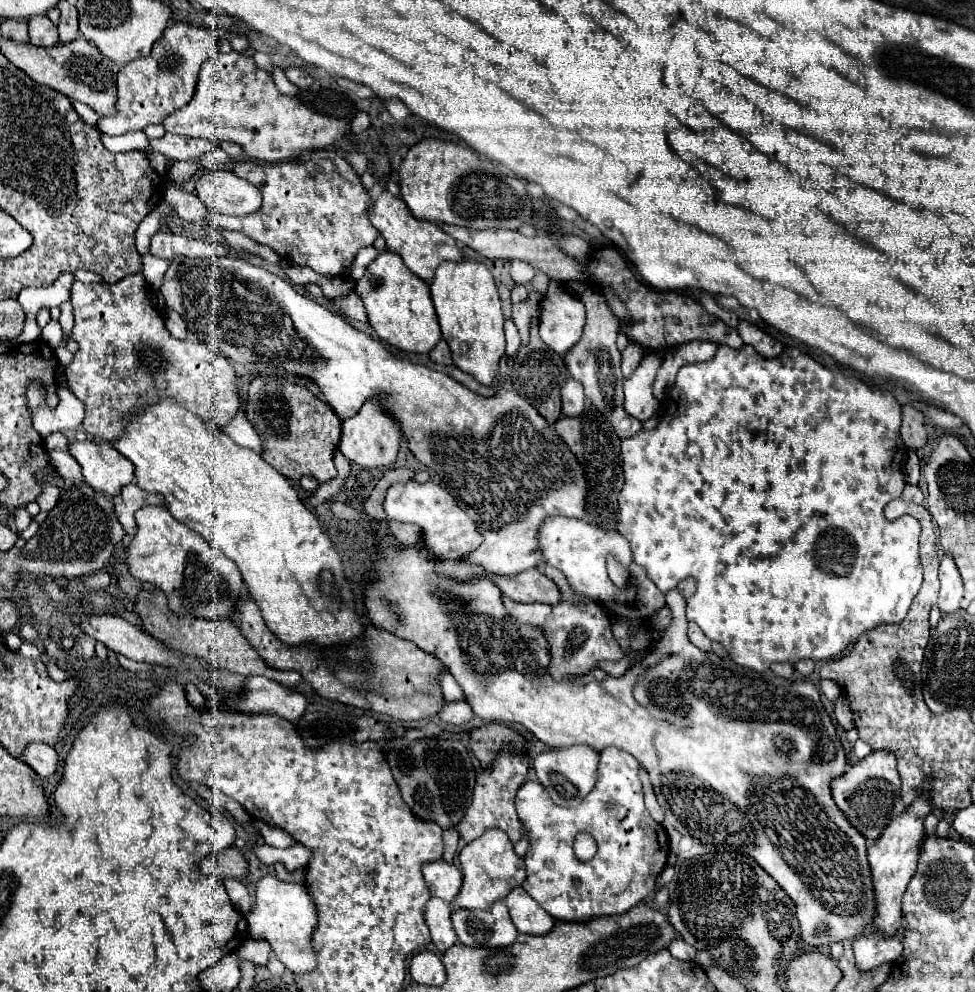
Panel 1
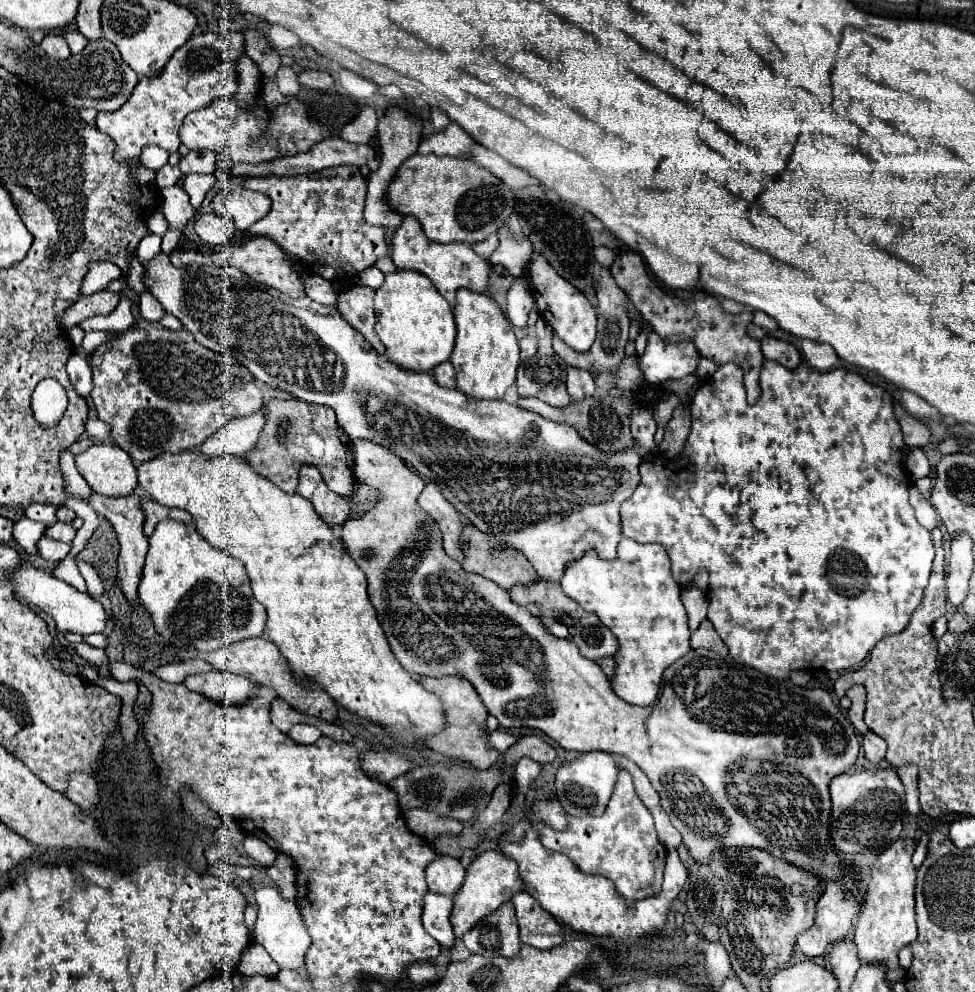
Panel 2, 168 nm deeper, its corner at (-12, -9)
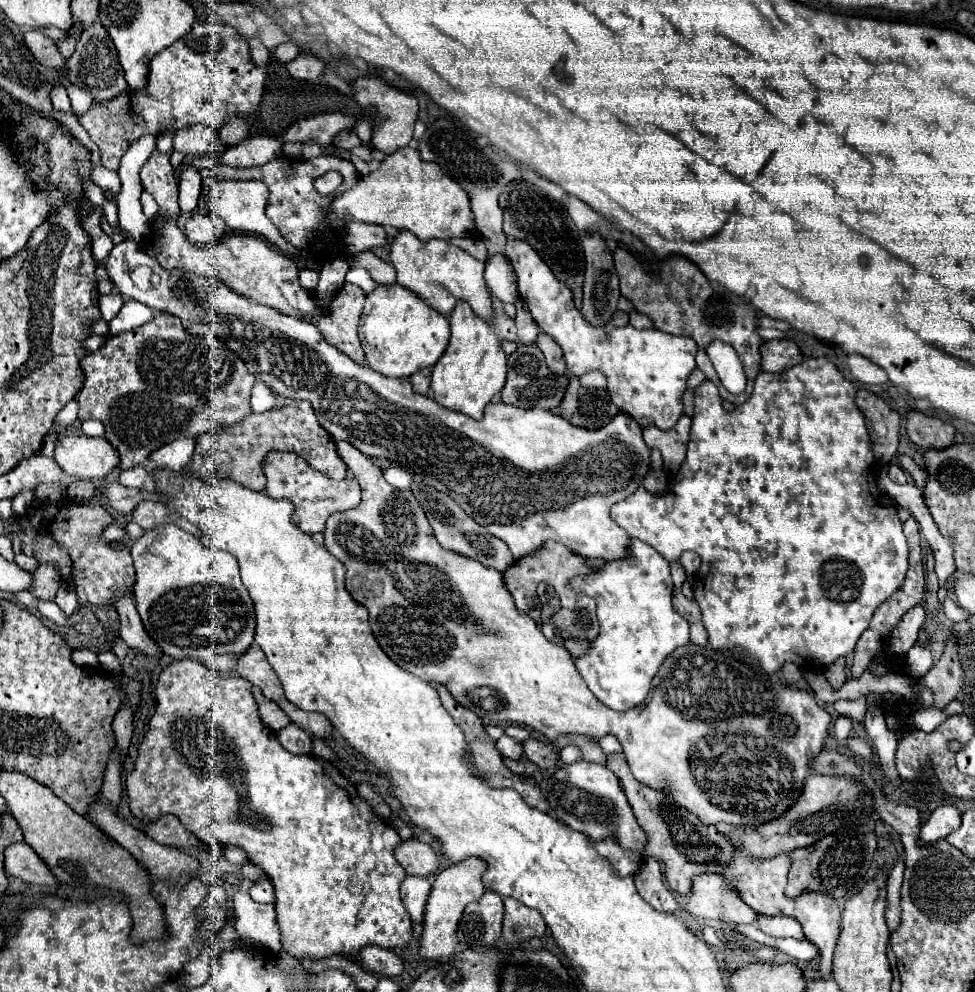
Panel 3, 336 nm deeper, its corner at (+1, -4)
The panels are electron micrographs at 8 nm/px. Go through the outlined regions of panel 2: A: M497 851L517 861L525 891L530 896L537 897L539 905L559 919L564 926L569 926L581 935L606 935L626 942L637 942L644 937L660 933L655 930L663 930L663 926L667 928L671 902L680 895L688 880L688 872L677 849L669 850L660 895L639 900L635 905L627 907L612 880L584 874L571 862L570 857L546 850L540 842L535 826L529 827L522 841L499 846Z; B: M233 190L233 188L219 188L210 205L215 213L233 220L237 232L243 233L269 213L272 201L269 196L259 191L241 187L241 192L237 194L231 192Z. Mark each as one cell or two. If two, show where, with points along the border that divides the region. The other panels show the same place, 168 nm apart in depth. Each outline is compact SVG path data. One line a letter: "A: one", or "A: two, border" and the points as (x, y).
A: one
B: one

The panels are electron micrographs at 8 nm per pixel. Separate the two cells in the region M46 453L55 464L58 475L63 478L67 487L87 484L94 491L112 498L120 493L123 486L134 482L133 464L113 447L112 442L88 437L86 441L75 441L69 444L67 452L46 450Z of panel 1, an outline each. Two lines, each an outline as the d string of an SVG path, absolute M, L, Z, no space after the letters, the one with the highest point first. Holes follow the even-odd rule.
M91 439L69 444L69 452L82 467L84 484L107 497L116 497L123 486L134 482L134 466L112 442Z
M46 450L49 459L55 464L58 475L63 478L67 487L78 487L84 484L82 467L75 461L73 454L67 450Z

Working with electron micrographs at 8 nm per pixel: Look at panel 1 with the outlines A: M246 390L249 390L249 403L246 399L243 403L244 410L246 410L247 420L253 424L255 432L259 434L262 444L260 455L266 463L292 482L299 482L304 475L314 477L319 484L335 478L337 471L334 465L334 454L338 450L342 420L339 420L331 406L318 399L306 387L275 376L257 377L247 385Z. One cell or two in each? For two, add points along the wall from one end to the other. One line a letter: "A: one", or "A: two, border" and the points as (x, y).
A: one

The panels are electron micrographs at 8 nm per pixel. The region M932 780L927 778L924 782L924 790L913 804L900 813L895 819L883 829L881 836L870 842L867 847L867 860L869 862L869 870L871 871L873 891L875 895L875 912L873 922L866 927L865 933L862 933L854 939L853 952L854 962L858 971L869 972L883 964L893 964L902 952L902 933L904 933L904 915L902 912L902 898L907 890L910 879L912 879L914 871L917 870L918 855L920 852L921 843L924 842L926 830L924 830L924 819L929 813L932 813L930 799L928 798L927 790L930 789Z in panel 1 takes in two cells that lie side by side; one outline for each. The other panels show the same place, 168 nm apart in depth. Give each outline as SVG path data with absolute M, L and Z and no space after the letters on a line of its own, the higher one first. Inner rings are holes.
M927 778L924 782L924 790L913 804L900 813L883 829L881 836L870 842L867 847L867 860L871 871L873 891L875 895L875 912L873 922L866 927L866 931L872 934L881 934L884 938L893 937L901 928L904 928L904 915L902 912L902 898L907 890L914 871L917 870L918 855L921 843L924 842L926 830L924 819L932 813L930 799L927 790L930 789L932 780Z
M904 928L890 938L865 931L854 939L854 962L858 971L869 972L883 964L893 964L902 952Z

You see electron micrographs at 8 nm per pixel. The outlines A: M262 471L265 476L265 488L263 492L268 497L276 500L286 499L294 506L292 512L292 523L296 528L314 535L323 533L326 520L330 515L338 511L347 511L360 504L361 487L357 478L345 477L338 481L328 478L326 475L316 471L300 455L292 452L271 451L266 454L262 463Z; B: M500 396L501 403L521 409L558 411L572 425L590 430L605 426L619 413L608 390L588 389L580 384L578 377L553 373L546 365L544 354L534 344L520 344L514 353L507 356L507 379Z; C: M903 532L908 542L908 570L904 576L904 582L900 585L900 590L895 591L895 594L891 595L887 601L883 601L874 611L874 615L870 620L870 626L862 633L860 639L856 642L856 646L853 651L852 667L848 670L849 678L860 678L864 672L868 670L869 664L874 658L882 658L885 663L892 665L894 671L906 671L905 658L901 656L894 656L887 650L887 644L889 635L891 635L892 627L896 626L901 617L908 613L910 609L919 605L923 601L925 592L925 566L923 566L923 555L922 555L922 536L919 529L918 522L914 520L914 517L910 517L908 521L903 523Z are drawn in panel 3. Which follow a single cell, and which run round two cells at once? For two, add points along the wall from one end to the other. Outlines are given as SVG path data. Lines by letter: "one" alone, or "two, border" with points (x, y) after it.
A: one
B: two, border (569, 375), (565, 392), (557, 408), (558, 410)
C: one

